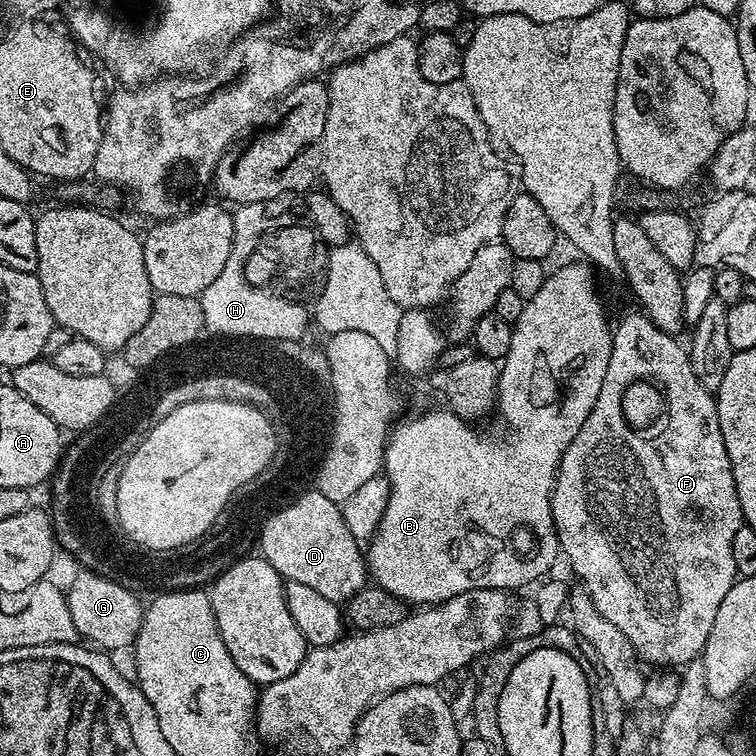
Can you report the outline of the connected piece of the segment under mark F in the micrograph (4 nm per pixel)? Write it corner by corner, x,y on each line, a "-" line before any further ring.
635,311
628,312
620,321
615,321
610,366
606,366
606,378
602,378
598,402
594,402
590,418
582,422
578,438
570,442
556,468
556,483
552,486
552,517
560,539
563,559
568,559
569,566
580,575
579,583
593,600
598,614
622,630
622,634
630,640
645,665
686,666
703,653
706,638
710,638
710,626
714,626
714,617
718,615
718,606
722,606
722,598
730,594
732,585
738,579
734,566
733,543
734,534
738,534
738,530
744,525
744,515
738,502
738,490
734,486
734,470
730,470
730,454
726,454
726,442
722,438
722,426
718,422
715,395
707,392
702,382
694,378
687,347
683,343
680,345
673,333
658,330
658,326
654,326
654,322
650,322
650,318
643,311

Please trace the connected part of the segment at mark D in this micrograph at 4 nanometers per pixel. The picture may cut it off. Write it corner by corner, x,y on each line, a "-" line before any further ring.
307,496
301,504
289,506
288,512
276,516
276,519
264,531
264,559
270,562
270,566
274,566
274,570
278,570
285,581
302,582
318,594
337,602
348,601
366,587
370,576
366,556
362,551
361,541
356,540
354,534
350,534
350,526
346,526
341,505
329,500
322,502
320,496

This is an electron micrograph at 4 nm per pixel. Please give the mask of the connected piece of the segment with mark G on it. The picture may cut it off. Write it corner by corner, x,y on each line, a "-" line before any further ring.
80,570
66,591
70,618
74,618
77,637
93,640
95,647
128,648
136,642
136,635
144,621
145,605
135,591
124,588
116,581
99,576
96,572

